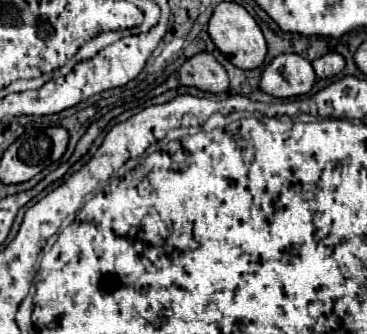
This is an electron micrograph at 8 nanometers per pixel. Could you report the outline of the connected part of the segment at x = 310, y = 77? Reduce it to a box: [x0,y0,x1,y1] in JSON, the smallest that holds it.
[260,53,316,97]

